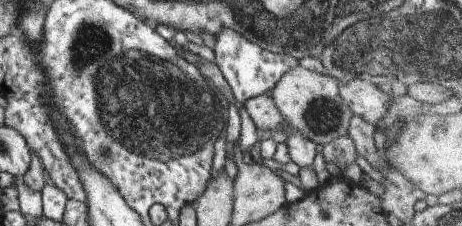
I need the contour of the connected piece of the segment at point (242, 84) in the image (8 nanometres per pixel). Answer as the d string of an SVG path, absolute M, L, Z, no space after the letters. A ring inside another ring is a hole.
M222 28L214 37L215 42L212 48L214 60L212 62L215 63L223 78L227 81L236 102L241 104L251 97L269 92L283 74L298 65L298 60L291 55L259 48L255 43L248 41L233 29Z

